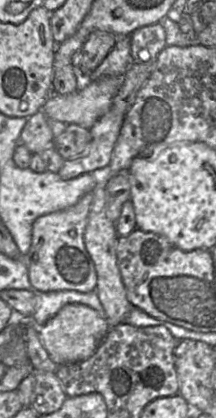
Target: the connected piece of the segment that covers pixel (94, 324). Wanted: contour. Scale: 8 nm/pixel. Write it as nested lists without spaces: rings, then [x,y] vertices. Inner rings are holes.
[[[69,303],[39,328],[39,336],[49,359],[59,366],[91,357],[109,330],[107,320],[95,310],[83,304]]]

